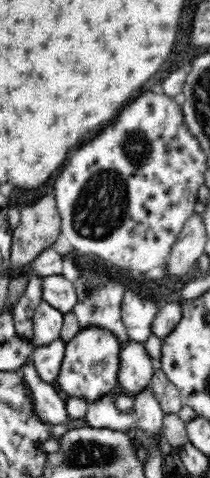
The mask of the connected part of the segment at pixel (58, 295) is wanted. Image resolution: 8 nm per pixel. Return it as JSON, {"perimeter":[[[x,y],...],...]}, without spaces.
{"perimeter":[[[63,275],[37,276],[42,285],[42,301],[65,314],[73,311],[76,301],[74,285]]]}

